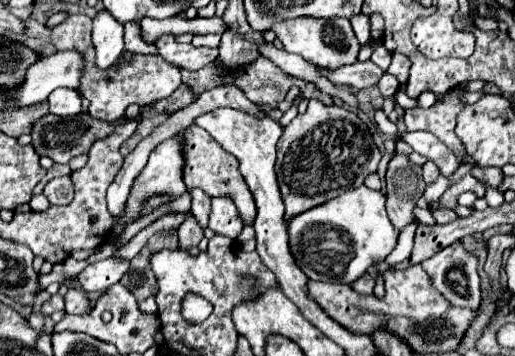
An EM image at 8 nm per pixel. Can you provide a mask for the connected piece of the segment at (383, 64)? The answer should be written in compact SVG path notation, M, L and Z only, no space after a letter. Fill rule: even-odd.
M382 44L378 46L372 46L374 48L374 54L372 54L372 62L378 64L384 72L388 72L388 66L390 66L390 52L386 52L386 48Z

